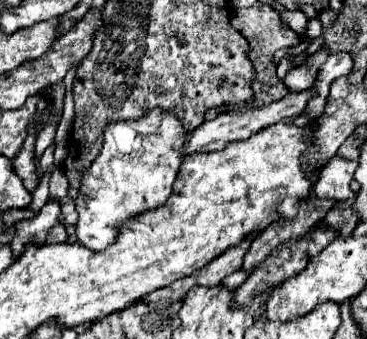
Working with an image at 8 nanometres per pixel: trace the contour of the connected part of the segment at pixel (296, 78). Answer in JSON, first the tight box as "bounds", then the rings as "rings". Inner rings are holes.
{"bounds":[283,51,329,93],"rings":[[[317,51],[317,53],[311,55],[301,67],[291,69],[291,71],[285,75],[285,79],[283,79],[285,87],[287,87],[291,93],[309,89],[311,83],[315,81],[315,71],[317,71],[319,63],[323,63],[323,59],[327,59],[327,55],[329,55],[327,51]]]}

